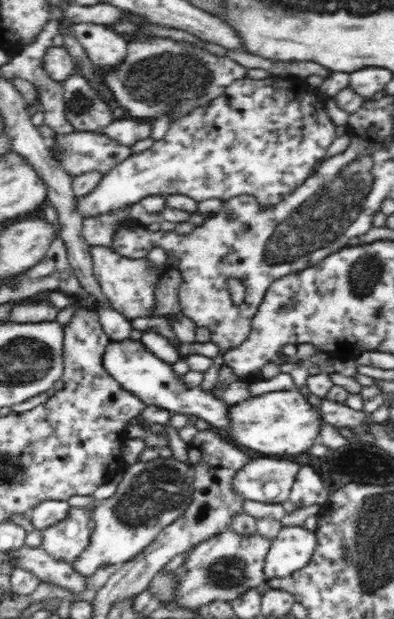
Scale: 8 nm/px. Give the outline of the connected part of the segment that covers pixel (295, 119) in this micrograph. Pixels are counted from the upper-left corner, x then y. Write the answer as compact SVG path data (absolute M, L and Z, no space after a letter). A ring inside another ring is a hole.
M271 76L264 79L255 80L252 78L244 77L239 81L234 81L224 91L222 96L215 98L208 106L196 108L192 110L187 116L180 117L176 121L172 121L169 129L166 131L164 138L154 141L152 147L144 150L140 153L134 153L127 156L122 162L119 162L116 166L112 167L107 173L103 174L98 185L96 185L90 194L86 196L76 197L76 209L82 217L96 216L102 213L111 213L125 206L132 206L142 200L145 196L150 195L162 195L167 197L168 195L182 194L186 195L198 202L202 200L208 200L208 198L219 198L222 201L231 200L231 198L239 197L243 194L254 195L256 201L260 202L262 206L272 206L276 202L283 199L287 194L290 194L293 190L299 188L304 181L316 170L318 162L326 159L326 150L334 139L336 138L336 126L334 122L330 120L330 116L326 112L324 107L314 108L314 104L302 104L300 97L309 98L309 92L314 90L308 90L307 87L302 85L301 81L291 84L279 78L278 76Z

